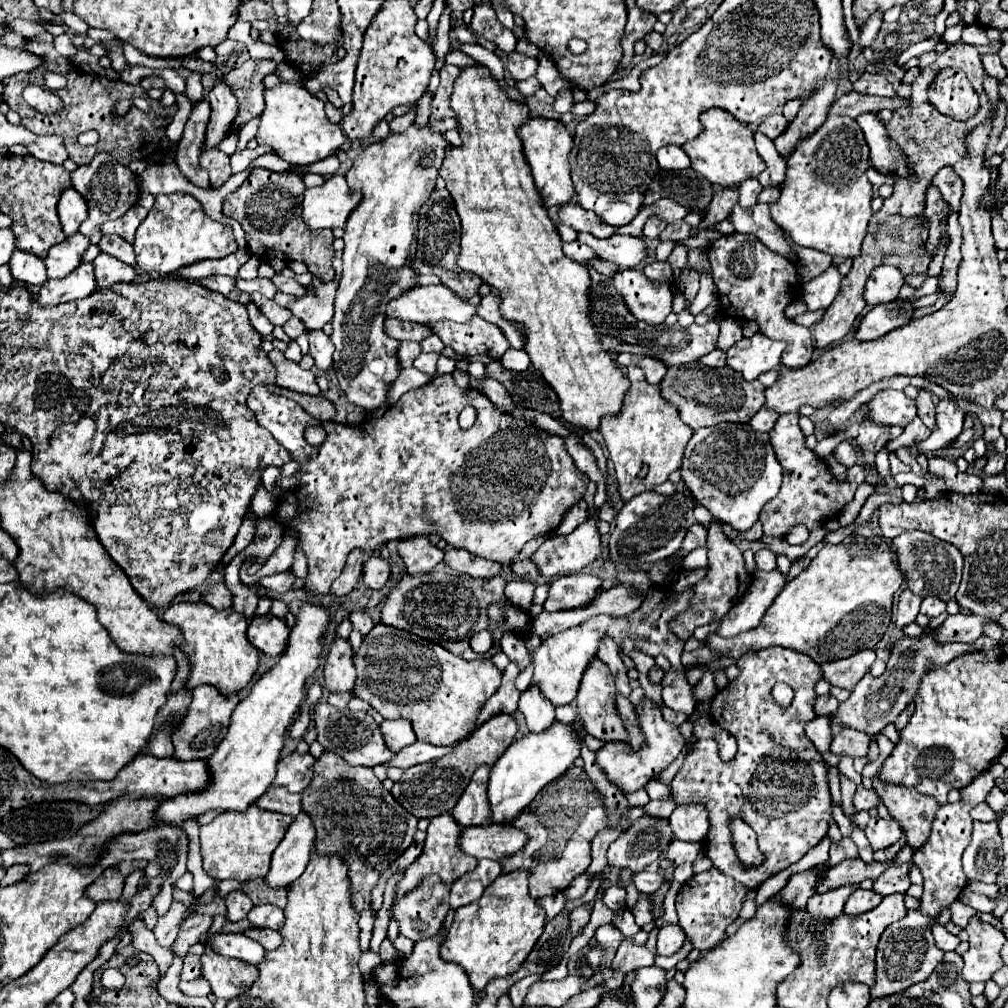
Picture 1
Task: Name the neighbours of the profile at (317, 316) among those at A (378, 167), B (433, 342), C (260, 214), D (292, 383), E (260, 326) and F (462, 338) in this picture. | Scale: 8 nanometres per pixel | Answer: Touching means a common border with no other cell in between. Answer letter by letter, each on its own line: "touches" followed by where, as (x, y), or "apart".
A: touches (334, 299)
B: apart
C: touches (329, 281)
D: apart
E: apart
F: apart

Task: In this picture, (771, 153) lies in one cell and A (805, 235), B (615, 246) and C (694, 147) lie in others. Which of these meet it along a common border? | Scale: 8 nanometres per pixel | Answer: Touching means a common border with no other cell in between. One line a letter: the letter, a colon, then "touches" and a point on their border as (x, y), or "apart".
A: touches (785, 173)
B: apart
C: touches (758, 154)

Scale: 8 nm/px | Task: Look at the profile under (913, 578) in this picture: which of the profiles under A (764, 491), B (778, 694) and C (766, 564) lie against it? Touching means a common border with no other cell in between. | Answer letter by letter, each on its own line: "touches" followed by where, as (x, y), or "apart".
A: apart
B: apart
C: apart

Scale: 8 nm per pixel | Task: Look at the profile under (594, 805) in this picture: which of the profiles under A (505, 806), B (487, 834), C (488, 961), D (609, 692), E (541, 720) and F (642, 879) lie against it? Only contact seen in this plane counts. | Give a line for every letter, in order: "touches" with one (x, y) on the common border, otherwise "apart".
A: touches (541, 791)
B: touches (523, 846)
C: touches (528, 880)
D: apart
E: apart
F: apart

